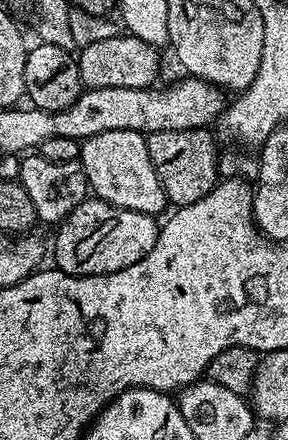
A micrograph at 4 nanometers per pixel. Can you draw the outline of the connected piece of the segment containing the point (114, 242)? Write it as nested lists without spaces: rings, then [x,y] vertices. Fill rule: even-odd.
[[[89,198],[61,220],[55,232],[55,267],[59,271],[71,276],[105,276],[126,270],[126,266],[134,266],[134,262],[142,262],[142,258],[154,250],[160,224],[155,216],[119,208],[99,198]]]

